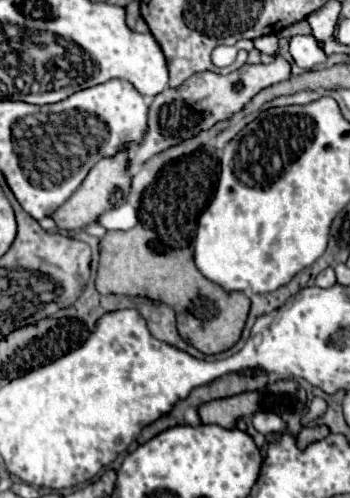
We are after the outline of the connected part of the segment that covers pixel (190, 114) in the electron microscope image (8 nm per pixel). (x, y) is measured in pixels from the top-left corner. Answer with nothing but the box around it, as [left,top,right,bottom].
[132,56,290,166]

